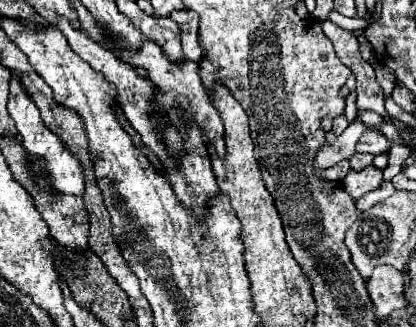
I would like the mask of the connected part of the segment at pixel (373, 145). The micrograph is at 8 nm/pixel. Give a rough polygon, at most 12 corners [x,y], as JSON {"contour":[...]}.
{"contour":[[367,130],[355,152],[383,154],[391,144],[377,132]]}

